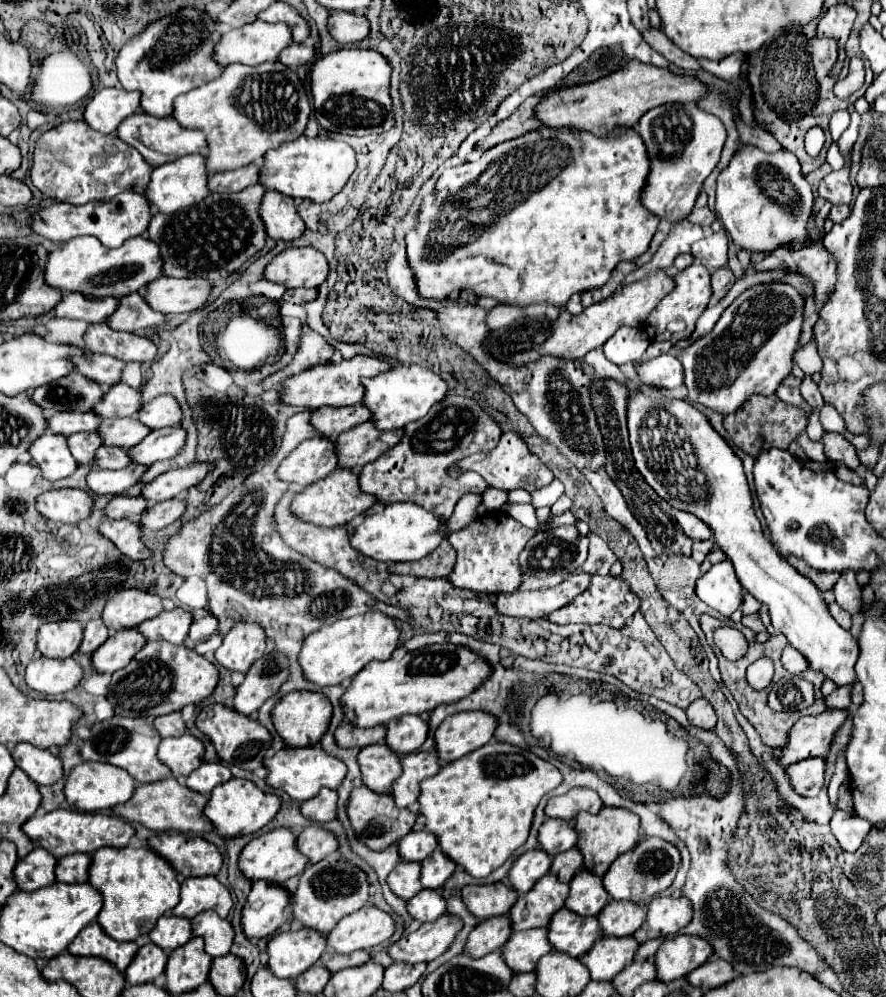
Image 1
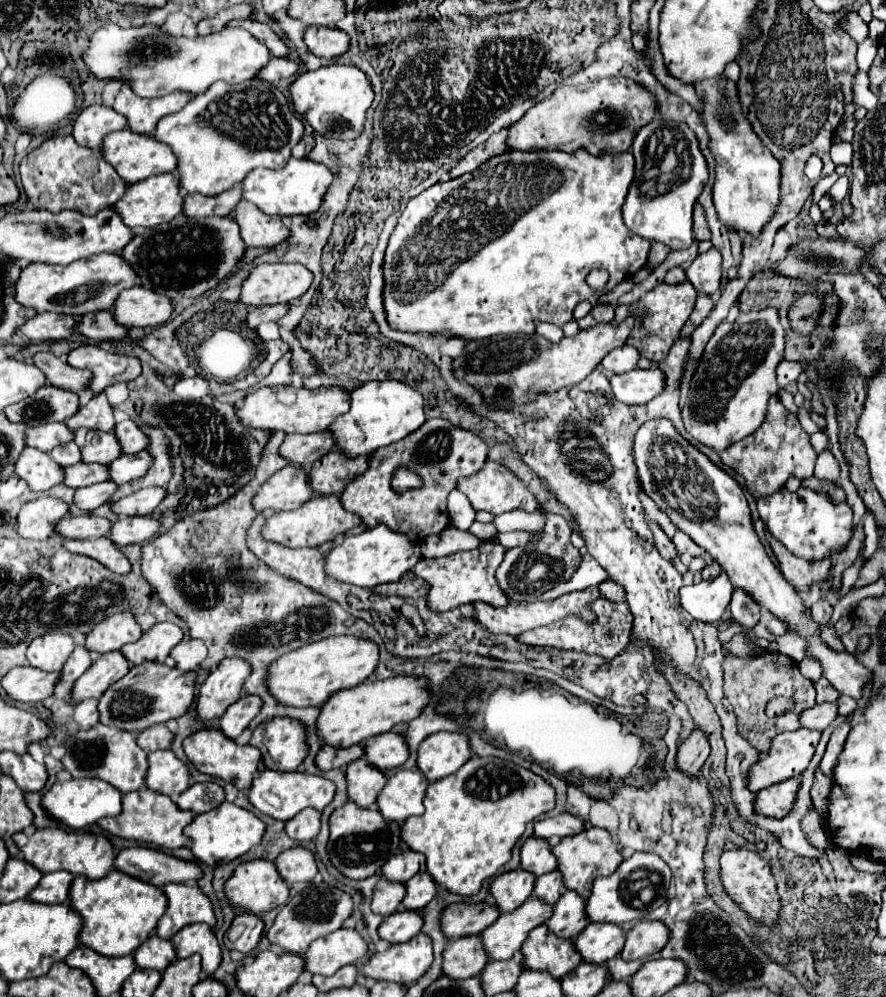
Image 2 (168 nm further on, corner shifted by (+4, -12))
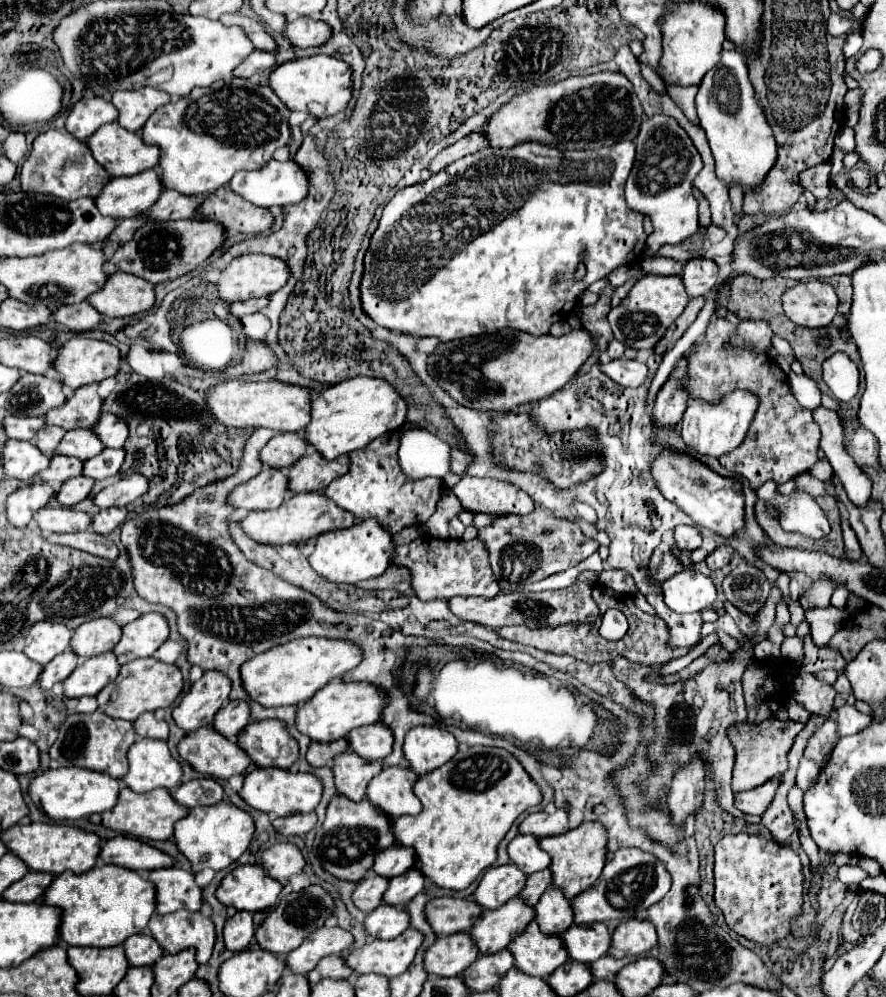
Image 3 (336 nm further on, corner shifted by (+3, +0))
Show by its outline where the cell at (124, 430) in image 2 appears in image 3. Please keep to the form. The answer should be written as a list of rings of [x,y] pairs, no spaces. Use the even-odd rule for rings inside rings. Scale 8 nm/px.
[[[102,413],[102,417],[100,417],[98,427],[94,429],[94,433],[100,437],[100,441],[106,447],[124,447],[130,429],[116,415]]]

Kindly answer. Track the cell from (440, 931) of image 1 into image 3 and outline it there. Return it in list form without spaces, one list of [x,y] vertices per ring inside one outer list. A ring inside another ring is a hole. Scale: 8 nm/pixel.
[[[410,927],[396,939],[372,939],[364,947],[354,949],[346,963],[358,973],[380,973],[392,979],[410,967],[422,941],[424,935]]]

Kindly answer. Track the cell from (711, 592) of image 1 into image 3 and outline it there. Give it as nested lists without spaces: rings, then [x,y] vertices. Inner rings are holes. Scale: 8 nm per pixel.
[[[686,569],[664,581],[664,601],[674,613],[696,613],[714,605],[716,585],[710,577]]]

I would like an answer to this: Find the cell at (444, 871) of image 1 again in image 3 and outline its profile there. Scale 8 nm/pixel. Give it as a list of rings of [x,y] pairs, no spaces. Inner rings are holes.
[[[412,867],[406,873],[390,879],[390,887],[384,895],[384,901],[396,907],[406,907],[406,903],[410,903],[410,899],[414,899],[414,895],[418,895],[422,889],[424,889],[424,875],[422,871]]]

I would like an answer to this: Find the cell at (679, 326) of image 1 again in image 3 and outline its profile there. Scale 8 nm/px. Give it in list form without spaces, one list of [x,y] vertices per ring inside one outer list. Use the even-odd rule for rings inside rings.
[[[644,275],[642,279],[636,281],[636,285],[628,291],[628,295],[620,301],[620,305],[610,311],[608,321],[612,325],[614,337],[622,341],[626,347],[654,349],[654,343],[658,343],[658,339],[662,339],[670,323],[676,317],[680,317],[688,301],[690,297],[686,295],[680,275],[674,275],[674,277]]]

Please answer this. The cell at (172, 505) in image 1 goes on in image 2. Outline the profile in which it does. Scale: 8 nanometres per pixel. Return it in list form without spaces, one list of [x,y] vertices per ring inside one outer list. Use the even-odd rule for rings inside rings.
[[[119,517],[109,533],[109,539],[115,547],[123,547],[129,543],[145,543],[155,537],[159,529],[159,521],[153,517]]]

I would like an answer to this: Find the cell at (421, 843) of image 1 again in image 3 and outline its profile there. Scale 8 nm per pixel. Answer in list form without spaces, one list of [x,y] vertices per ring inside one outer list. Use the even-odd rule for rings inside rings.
[[[392,845],[386,851],[382,851],[380,855],[376,855],[372,869],[382,877],[392,879],[396,875],[402,875],[410,867],[414,867],[414,863],[416,863],[416,857],[414,857],[414,851],[410,851],[410,847]]]

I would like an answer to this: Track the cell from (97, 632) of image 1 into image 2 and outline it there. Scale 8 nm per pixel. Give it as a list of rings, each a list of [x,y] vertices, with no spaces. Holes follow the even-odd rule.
[[[83,645],[75,647],[73,655],[65,661],[65,667],[63,667],[63,671],[61,671],[59,681],[75,681],[79,675],[85,673],[85,669],[87,669],[91,663],[93,663],[93,661],[91,661],[89,651],[85,651]]]

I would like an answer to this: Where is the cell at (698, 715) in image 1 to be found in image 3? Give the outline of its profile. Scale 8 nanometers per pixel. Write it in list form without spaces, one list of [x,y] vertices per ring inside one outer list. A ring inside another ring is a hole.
[[[690,759],[686,767],[680,767],[674,773],[670,785],[668,809],[674,825],[684,823],[690,813],[696,813],[700,809],[702,791],[704,791],[704,765],[700,759]]]

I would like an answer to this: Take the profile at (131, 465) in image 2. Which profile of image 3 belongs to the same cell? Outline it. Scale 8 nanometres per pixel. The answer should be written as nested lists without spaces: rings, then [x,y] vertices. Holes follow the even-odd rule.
[[[104,449],[96,457],[84,461],[84,475],[92,479],[116,477],[126,459],[126,449]]]

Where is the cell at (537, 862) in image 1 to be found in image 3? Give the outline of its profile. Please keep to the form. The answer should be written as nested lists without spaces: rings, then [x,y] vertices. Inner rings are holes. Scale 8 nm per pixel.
[[[514,863],[502,865],[502,867],[490,867],[484,877],[480,879],[480,885],[474,893],[474,899],[484,907],[484,909],[498,909],[502,907],[508,899],[520,895],[526,875],[514,867]]]

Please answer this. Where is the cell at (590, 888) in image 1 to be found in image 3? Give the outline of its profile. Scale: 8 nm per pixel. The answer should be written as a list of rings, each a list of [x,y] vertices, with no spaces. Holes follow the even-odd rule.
[[[550,887],[534,911],[540,931],[546,935],[562,935],[574,923],[572,903],[566,899],[564,891],[558,891],[558,887]]]

